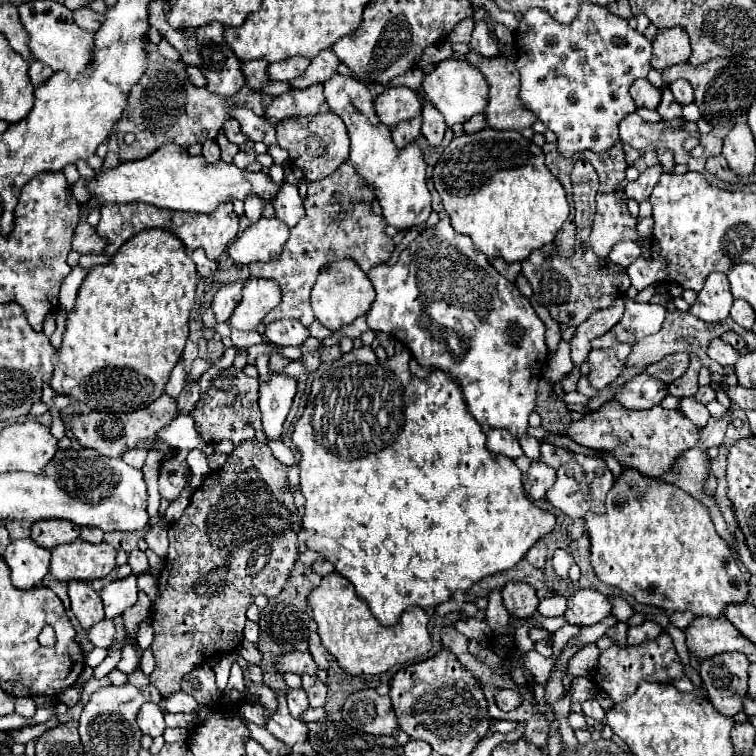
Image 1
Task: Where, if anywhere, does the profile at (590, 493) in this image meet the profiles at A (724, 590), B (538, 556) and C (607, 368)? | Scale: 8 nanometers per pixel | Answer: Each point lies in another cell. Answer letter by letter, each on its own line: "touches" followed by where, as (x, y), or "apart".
A: touches (604, 503)
B: apart
C: apart

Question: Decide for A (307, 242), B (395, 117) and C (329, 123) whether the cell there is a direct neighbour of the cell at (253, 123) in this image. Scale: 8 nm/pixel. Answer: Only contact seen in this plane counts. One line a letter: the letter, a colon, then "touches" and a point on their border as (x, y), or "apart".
A: apart
B: apart
C: touches (275, 131)

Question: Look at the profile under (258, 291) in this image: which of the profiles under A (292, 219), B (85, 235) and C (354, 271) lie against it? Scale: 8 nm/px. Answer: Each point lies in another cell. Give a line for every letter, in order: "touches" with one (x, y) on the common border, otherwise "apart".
A: apart
B: apart
C: apart

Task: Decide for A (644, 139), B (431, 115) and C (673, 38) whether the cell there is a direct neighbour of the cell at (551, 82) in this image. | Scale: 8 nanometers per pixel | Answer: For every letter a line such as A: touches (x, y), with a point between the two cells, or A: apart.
A: touches (620, 121)
B: apart
C: touches (651, 55)

